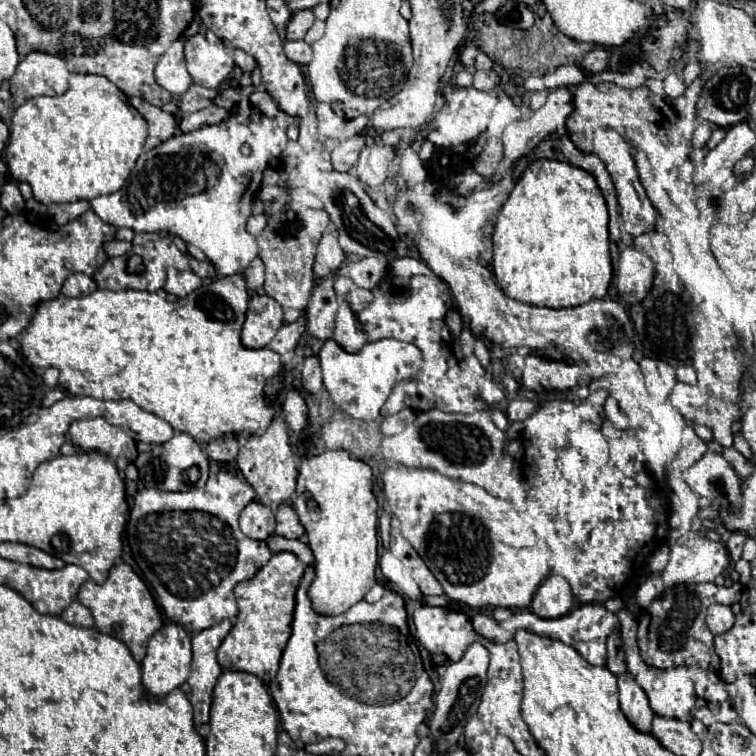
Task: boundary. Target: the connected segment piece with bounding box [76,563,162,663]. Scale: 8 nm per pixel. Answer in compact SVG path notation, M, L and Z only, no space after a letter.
M116 563L110 569L110 575L108 575L108 579L102 585L86 581L78 589L78 597L76 597L86 609L92 611L96 629L106 633L106 635L110 635L110 637L116 637L122 643L126 643L126 647L132 653L132 659L136 663L140 663L144 659L146 641L162 625L160 613L156 609L156 603L152 601L150 593L144 587L146 585L130 571L130 567L126 563Z

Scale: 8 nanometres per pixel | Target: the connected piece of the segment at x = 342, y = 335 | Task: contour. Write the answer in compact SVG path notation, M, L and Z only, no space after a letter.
M342 301L338 307L336 327L334 327L332 339L348 353L358 353L366 343L366 333L360 327L356 315L352 313L352 309L346 301Z

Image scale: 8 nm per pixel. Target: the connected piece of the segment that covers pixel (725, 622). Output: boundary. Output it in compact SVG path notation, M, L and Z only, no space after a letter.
M714 603L706 609L706 627L712 635L720 635L726 633L734 623L734 615L730 611L730 607Z

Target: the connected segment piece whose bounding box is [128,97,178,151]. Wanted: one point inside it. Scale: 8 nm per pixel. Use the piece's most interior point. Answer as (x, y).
(161, 125)

